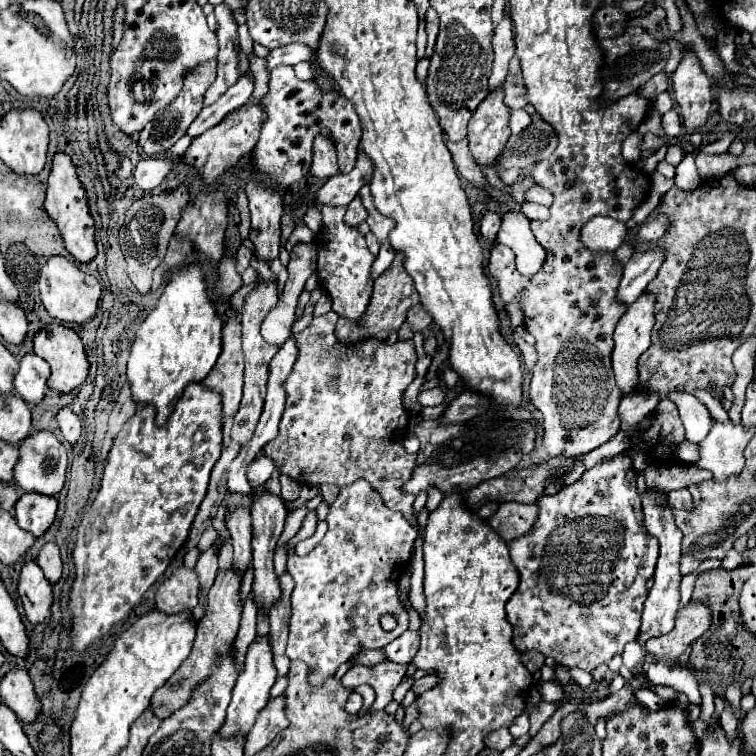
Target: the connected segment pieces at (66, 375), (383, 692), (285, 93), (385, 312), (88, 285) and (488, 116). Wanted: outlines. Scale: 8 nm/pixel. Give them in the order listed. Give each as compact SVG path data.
M52 324L32 338L34 352L50 364L48 386L58 392L72 392L86 380L88 360L78 334L72 328Z
M391 661L382 662L380 666L372 668L354 666L340 678L340 684L346 688L356 688L358 684L370 684L377 696L377 711L384 710L393 700L393 691L407 674L408 666L410 664L396 664Z
M278 66L272 70L268 94L260 100L260 106L264 106L266 118L262 122L260 138L250 154L256 172L266 174L278 186L290 186L302 180L312 164L312 142L322 128L328 128L336 140L340 172L348 174L354 168L360 140L360 120L356 120L358 116L352 104L340 92L330 92L324 98L312 80L298 80L292 66Z
M396 254L396 258L392 260L390 268L376 278L374 282L374 290L372 290L372 298L370 304L366 308L366 314L362 314L362 318L358 322L352 322L350 318L340 316L338 324L336 324L336 338L340 340L340 344L344 346L356 346L368 338L376 338L376 340L388 340L390 334L398 332L402 322L406 320L406 314L412 306L418 304L418 292L414 288L412 278L408 278L404 264L402 264L402 256Z
M64 256L48 258L48 262L40 270L38 284L40 284L42 304L46 306L46 310L52 318L58 318L62 322L76 322L76 324L84 324L94 318L102 286L94 276L84 274L76 262L64 258Z
M502 88L492 90L472 114L468 124L468 146L474 160L482 166L500 164L500 154L510 138L508 116L510 108L504 104Z

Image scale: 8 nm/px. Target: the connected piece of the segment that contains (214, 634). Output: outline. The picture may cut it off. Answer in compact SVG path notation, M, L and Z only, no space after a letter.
M228 568L226 572L218 572L216 582L214 582L214 586L210 588L210 594L208 594L208 612L198 622L196 640L194 640L190 656L180 664L180 668L172 674L172 678L160 690L156 690L156 694L152 696L150 710L156 712L158 718L168 718L180 706L184 706L192 698L192 690L196 690L196 686L200 686L200 682L210 678L218 658L230 652L232 642L234 642L234 638L238 634L240 612L242 612L242 606L240 606L240 600L238 600L240 582L242 582L242 578L232 568Z

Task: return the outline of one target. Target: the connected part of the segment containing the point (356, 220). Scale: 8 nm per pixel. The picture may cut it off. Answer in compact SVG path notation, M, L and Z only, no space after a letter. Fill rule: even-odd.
M356 196L352 202L350 202L350 206L348 206L348 210L346 210L346 216L344 216L344 224L346 226L352 226L352 228L356 228L360 222L364 222L366 220L366 208L362 206L362 202L360 202L360 198Z

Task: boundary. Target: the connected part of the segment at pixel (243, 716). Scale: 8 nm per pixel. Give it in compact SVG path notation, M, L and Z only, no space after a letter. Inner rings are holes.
M260 638L260 640L252 642L246 652L244 672L236 680L236 686L232 690L232 702L230 702L228 714L226 714L226 722L218 730L218 734L222 738L234 738L238 734L244 736L244 734L248 734L248 730L252 730L252 726L256 724L256 714L268 704L268 692L270 692L274 680L276 680L276 668L272 662L270 644L268 644L268 638Z

